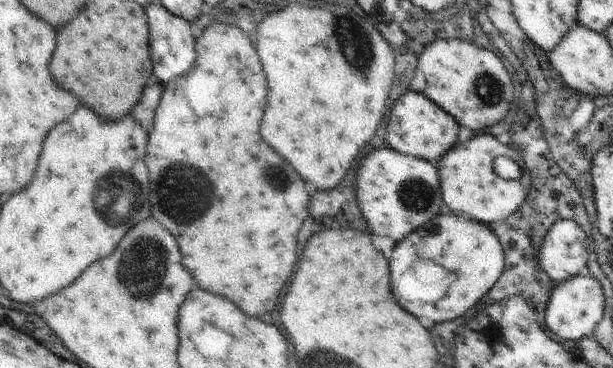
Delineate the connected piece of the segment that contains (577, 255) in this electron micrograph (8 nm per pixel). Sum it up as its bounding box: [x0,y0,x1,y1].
[539,220,587,284]

